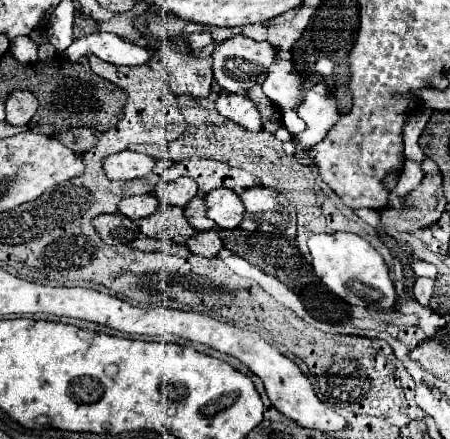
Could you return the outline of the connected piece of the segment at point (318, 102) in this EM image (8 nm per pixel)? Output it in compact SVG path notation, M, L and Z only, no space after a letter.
M309 90L305 94L303 102L295 108L295 112L307 124L307 130L301 132L299 136L295 136L295 144L303 150L307 150L311 144L323 140L325 132L337 122L337 116L339 116L335 100L331 96L315 94L313 90Z

